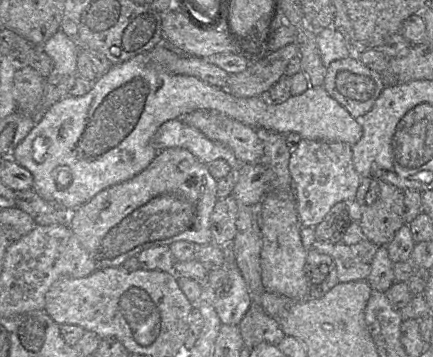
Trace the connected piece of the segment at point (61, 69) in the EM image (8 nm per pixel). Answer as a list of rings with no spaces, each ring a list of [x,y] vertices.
[[[60,29],[42,45],[42,48],[54,62],[52,74],[78,76],[77,60],[80,49],[75,39]]]

